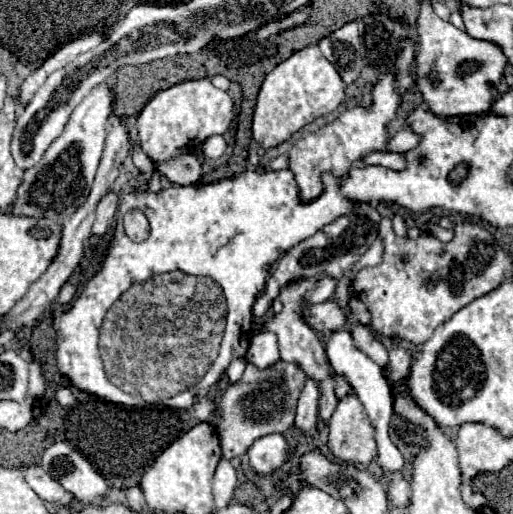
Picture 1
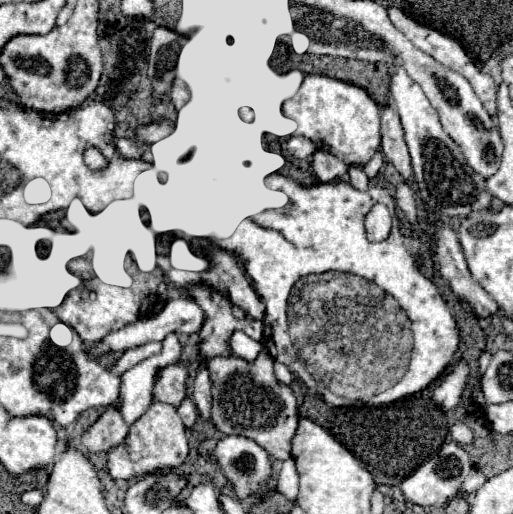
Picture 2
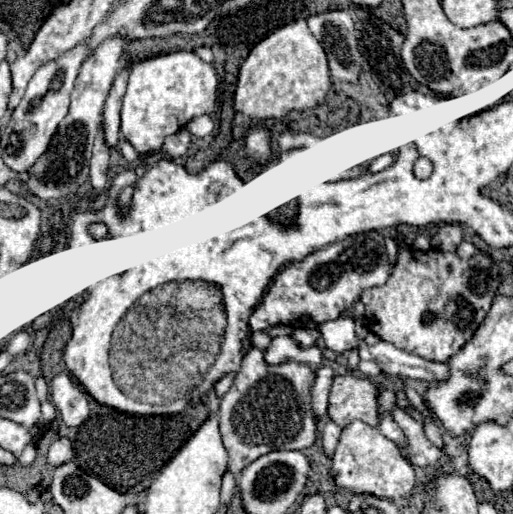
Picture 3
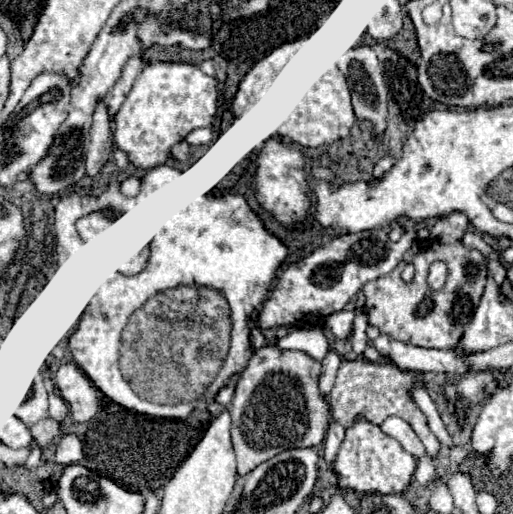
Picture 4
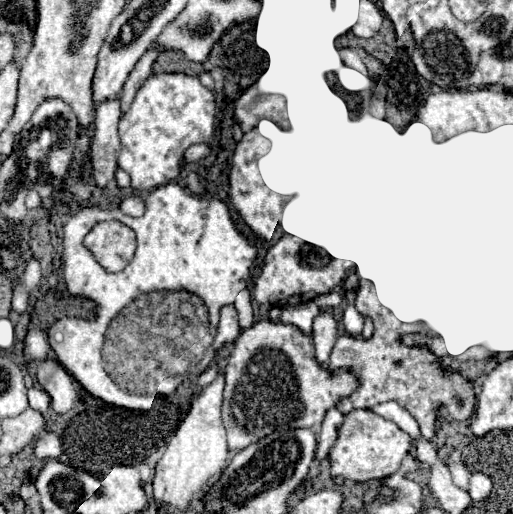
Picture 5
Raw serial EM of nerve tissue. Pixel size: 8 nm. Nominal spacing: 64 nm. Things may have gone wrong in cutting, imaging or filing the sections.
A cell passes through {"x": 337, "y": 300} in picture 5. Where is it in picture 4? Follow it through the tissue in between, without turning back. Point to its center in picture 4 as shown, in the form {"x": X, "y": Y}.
{"x": 341, "y": 324}

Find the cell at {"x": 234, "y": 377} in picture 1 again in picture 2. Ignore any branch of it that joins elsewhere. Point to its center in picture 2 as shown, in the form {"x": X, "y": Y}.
{"x": 282, "y": 375}

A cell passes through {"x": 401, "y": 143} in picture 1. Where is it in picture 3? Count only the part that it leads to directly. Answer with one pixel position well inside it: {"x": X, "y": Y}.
{"x": 382, "y": 162}

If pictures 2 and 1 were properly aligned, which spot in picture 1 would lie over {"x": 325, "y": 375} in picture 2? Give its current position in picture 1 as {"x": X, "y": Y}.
{"x": 187, "y": 375}

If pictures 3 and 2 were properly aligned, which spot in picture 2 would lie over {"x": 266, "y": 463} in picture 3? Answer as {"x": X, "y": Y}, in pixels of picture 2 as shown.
{"x": 252, "y": 452}

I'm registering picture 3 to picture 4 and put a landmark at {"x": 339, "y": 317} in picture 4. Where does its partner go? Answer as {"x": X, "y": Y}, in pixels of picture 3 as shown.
{"x": 335, "y": 325}

